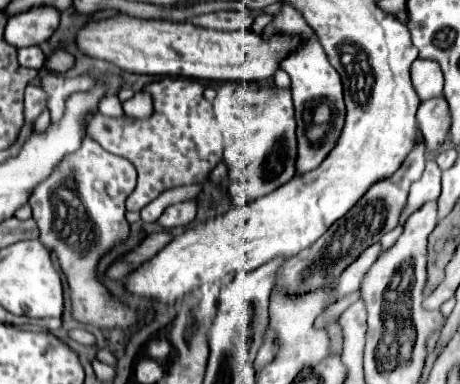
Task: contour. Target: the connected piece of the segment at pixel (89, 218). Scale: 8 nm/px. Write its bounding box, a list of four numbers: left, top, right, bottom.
[30,135,138,329]

